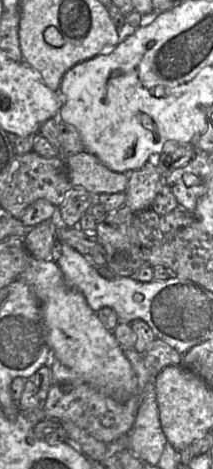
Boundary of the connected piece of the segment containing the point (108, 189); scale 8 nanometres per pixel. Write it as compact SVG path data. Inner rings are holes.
M82 151L63 158L73 187L83 187L93 196L125 192L127 175L110 170L95 155Z

